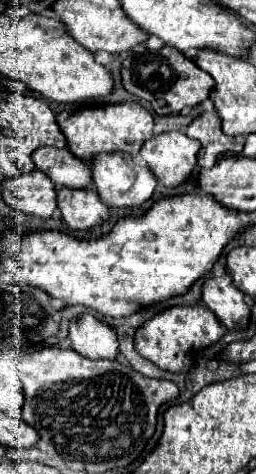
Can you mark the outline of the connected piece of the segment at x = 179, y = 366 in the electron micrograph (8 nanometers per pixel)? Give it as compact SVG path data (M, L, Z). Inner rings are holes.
M197 303L193 307L173 307L147 321L135 335L135 349L155 363L163 371L185 373L195 367L195 353L215 345L225 335L225 329L217 321L217 317L203 305Z

